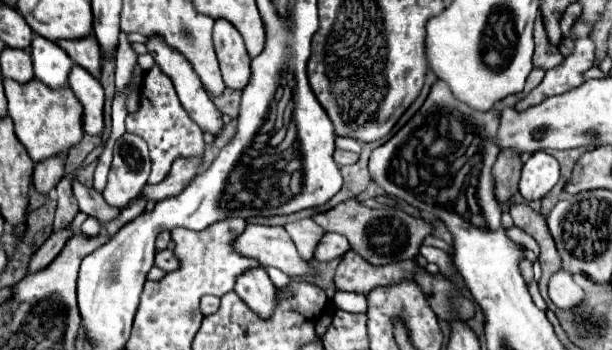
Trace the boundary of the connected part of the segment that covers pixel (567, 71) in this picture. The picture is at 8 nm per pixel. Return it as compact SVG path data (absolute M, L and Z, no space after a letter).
M591 38L575 40L573 54L567 56L559 68L549 70L543 82L537 88L533 88L523 100L517 102L515 110L519 112L527 110L553 94L563 94L577 88L581 82L585 82L581 74L593 66L593 58L595 58L595 44L591 42Z

